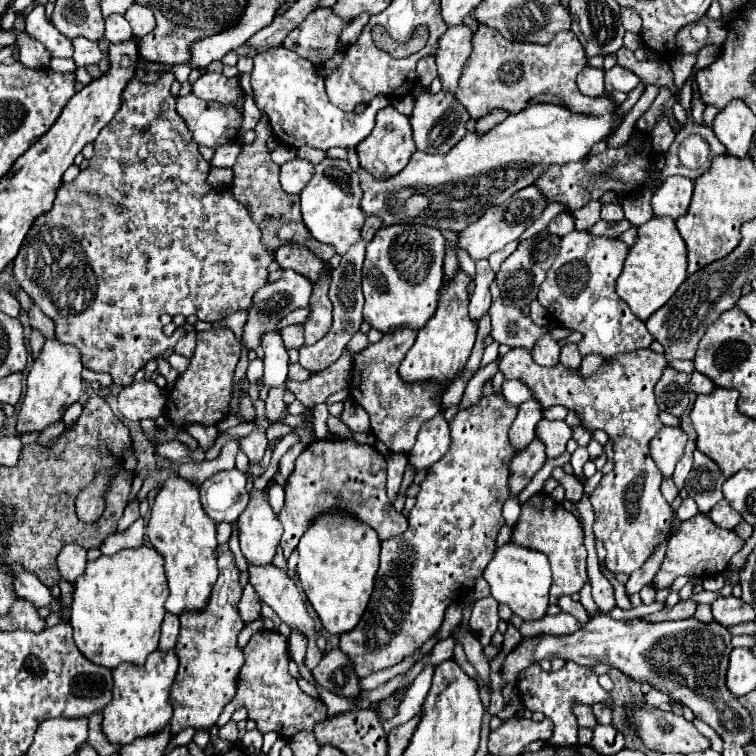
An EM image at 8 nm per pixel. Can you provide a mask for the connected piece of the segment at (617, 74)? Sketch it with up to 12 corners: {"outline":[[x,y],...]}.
{"outline":[[622,66],[606,72],[606,92],[630,92],[640,78]]}

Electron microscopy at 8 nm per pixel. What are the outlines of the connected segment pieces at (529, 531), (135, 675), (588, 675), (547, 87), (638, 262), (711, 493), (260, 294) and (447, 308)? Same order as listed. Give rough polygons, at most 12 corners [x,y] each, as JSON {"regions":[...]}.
{"regions":[[[550,494],[522,504],[512,540],[552,566],[552,596],[588,580],[580,522]],[[174,650],[114,668],[102,730],[114,744],[154,734],[172,718]],[[532,664],[516,680],[524,708],[554,722],[550,746],[578,740],[576,704],[612,704],[592,666]],[[480,24],[456,98],[472,118],[520,112],[558,94],[580,114],[606,114],[576,77],[586,54],[574,32],[546,46],[510,42]],[[668,216],[638,226],[616,294],[646,322],[686,280]],[[698,450],[686,492],[704,514],[722,500],[722,472]],[[282,270],[274,284],[254,296],[244,344],[254,350],[260,336],[288,312],[306,308],[312,282]],[[472,278],[444,280],[434,316],[400,366],[446,382],[464,368],[478,324]]]}

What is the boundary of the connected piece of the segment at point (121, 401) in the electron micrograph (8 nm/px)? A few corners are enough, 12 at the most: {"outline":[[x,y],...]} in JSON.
{"outline":[[152,378],[120,390],[118,410],[140,422],[158,418],[166,398]]}

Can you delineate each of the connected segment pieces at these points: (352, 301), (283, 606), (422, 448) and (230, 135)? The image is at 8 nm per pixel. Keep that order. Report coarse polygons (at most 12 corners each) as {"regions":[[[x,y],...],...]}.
{"regions":[[[358,240],[332,270],[334,324],[312,346],[300,348],[300,366],[326,370],[360,330],[362,262]],[[250,566],[260,600],[308,640],[306,666],[322,650],[296,582],[280,568]],[[442,414],[424,422],[408,462],[416,470],[438,462],[450,448]],[[244,94],[234,104],[178,98],[194,142],[232,144],[244,122]]]}

